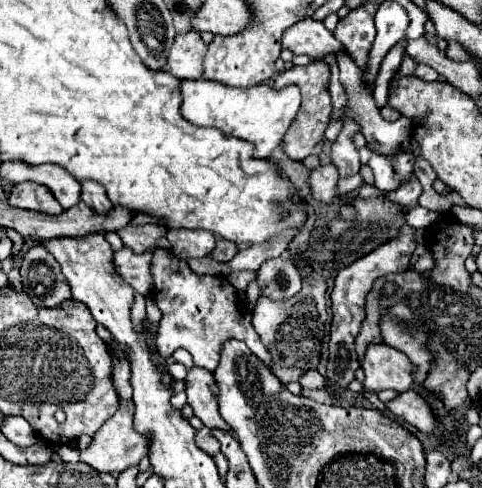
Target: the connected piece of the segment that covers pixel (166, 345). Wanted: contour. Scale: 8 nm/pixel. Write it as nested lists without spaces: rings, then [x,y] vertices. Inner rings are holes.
[[[159,247],[153,251],[153,287],[155,287],[155,303],[163,313],[159,331],[157,331],[157,349],[161,357],[171,357],[171,353],[179,347],[187,349],[193,355],[195,365],[213,371],[219,361],[221,343],[229,337],[235,337],[267,365],[269,351],[263,347],[251,325],[251,311],[241,313],[241,301],[237,299],[235,287],[225,277],[212,275],[197,275],[189,269],[189,265],[171,251]],[[187,273],[187,275],[185,275]],[[205,303],[205,305],[203,305]],[[195,331],[195,333],[193,333]]]

